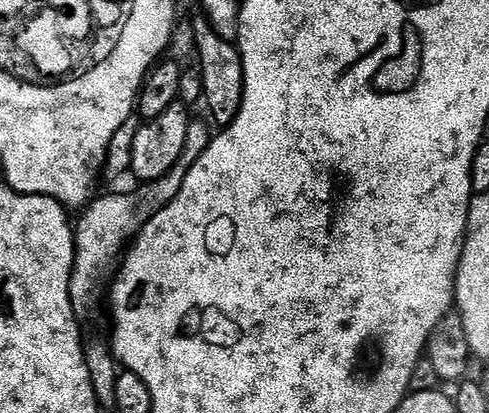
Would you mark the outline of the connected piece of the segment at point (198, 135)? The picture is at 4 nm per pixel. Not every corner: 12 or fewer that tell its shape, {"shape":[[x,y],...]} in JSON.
{"shape":[[190,121],[179,162],[155,186],[101,196],[76,217],[69,293],[79,318],[101,275],[171,203],[212,140]]}

